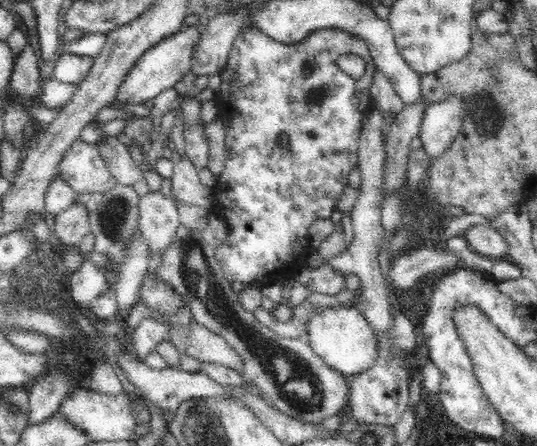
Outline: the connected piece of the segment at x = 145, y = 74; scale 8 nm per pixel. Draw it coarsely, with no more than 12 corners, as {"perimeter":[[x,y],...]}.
{"perimeter":[[199,27],[147,49],[112,102],[141,105],[190,72]]}

